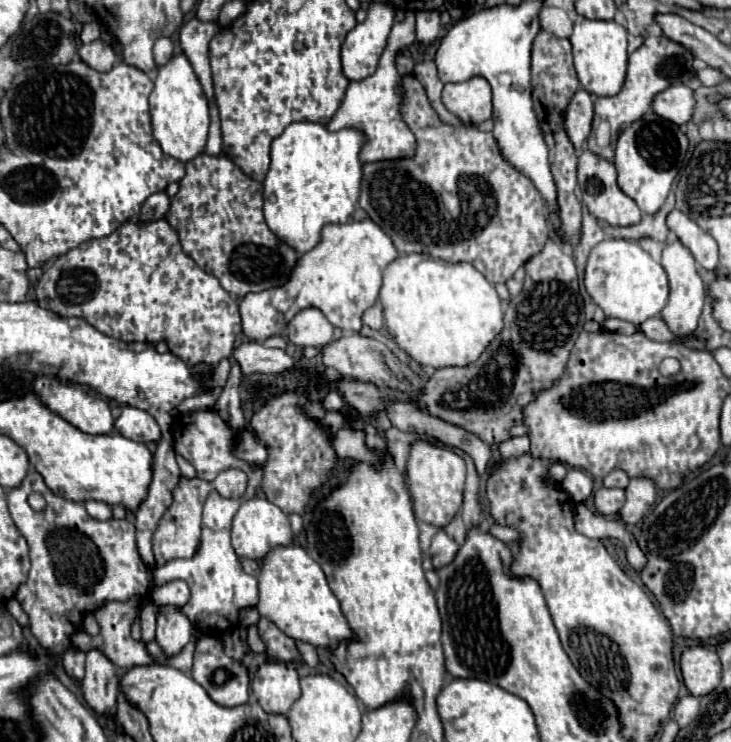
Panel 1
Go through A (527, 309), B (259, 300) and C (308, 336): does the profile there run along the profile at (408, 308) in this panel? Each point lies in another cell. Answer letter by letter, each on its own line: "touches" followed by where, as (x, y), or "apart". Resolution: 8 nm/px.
A: touches (481, 353)
B: touches (382, 276)
C: apart

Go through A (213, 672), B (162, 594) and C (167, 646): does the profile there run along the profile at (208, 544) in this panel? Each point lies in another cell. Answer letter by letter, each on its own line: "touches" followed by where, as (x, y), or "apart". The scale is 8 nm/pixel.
A: touches (209, 636)
B: touches (185, 582)
C: touches (186, 617)

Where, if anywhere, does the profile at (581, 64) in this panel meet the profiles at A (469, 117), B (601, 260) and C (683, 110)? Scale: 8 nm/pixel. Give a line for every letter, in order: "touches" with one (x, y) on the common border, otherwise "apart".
A: apart
B: apart
C: apart

